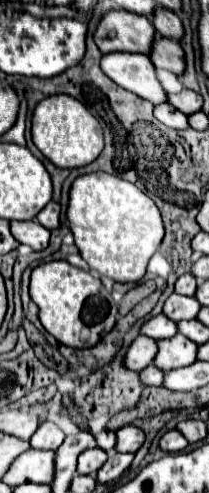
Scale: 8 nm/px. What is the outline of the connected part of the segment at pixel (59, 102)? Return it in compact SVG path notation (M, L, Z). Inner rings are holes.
M50 95L36 105L32 113L32 141L46 159L62 169L74 169L92 163L104 147L98 119L70 95Z

